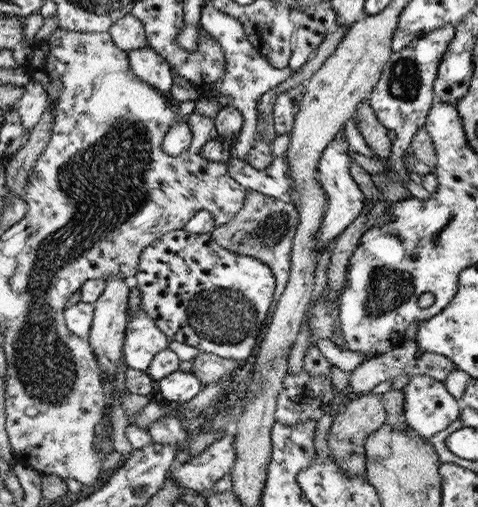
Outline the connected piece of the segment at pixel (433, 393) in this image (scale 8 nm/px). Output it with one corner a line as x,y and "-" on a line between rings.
426,374
410,377
409,383
404,386
404,415
406,423
424,438
430,439
434,434
444,431
452,422
460,417
462,406
450,392
442,380
436,380

